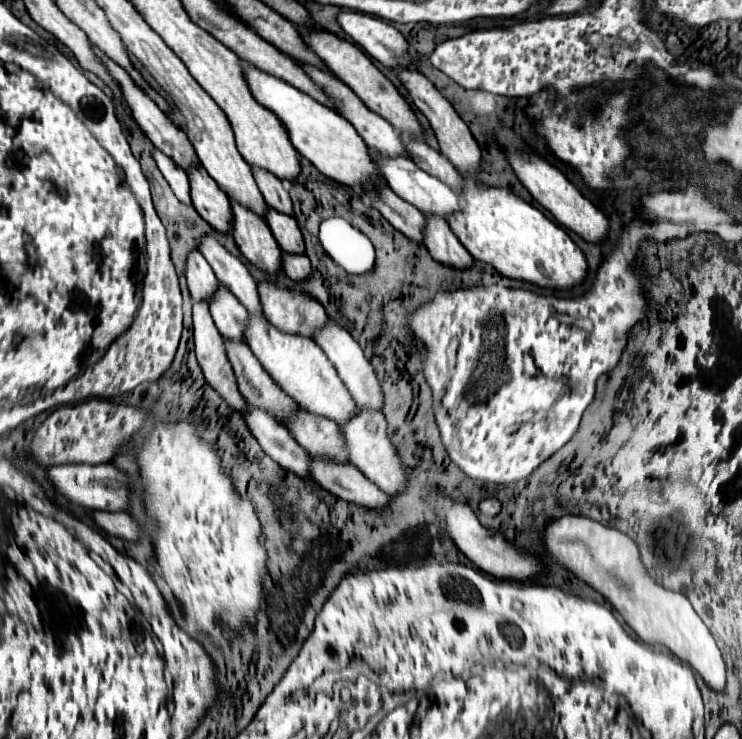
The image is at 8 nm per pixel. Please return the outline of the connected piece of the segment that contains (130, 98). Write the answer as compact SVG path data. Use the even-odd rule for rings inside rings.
M94 47L94 53L102 59L102 63L110 69L110 73L112 73L112 77L120 83L120 87L122 87L122 91L124 91L124 95L126 95L126 101L128 101L128 105L132 107L132 111L134 111L134 119L136 119L136 123L140 125L140 129L148 135L148 139L154 143L154 147L160 151L162 149L162 153L164 155L168 155L168 157L172 157L172 159L176 159L176 163L180 163L180 167L188 173L188 169L190 169L190 163L194 163L194 159L198 159L196 155L194 155L194 147L190 147L190 141L186 139L186 133L182 131L182 129L178 129L158 107L156 107L156 103L152 101L152 99L146 99L146 95L144 95L144 91L142 89L138 89L134 83L132 83L132 79L126 75L126 71L120 67L120 65L116 65L112 59L108 59L98 47Z

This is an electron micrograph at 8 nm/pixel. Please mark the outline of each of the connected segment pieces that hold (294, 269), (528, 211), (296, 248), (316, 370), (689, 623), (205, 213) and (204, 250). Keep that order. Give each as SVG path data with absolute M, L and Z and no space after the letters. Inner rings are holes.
M284 253L282 255L282 267L284 267L284 273L294 281L294 283L302 283L306 279L310 279L312 275L312 265L308 261L306 255L290 255L290 253Z
M466 179L464 189L460 191L458 197L460 197L460 203L462 203L462 211L458 211L456 215L450 217L450 229L460 239L460 243L466 247L466 251L470 251L470 255L474 259L490 265L498 275L514 279L514 281L524 281L524 283L530 283L530 285L538 285L542 289L554 289L554 287L572 289L572 287L576 287L584 281L588 263L586 263L584 253L568 237L568 233L560 225L556 225L554 221L544 217L530 203L526 203L524 199L514 195L510 189L490 187L490 185L484 185L484 183L478 185L476 181Z
M268 209L266 221L268 221L268 227L282 251L304 253L304 239L302 239L302 233L294 219L290 219L288 215L278 213L274 209Z
M256 315L248 317L246 339L266 373L278 383L278 387L282 387L282 391L286 391L286 395L290 395L296 403L302 403L306 411L314 411L314 415L322 415L340 427L356 415L358 409L352 395L346 391L346 385L340 381L334 365L312 339L282 333L266 317Z
M568 515L546 527L544 545L560 565L600 591L644 643L668 647L680 661L688 663L712 691L724 691L726 665L712 633L682 593L668 591L648 577L640 563L638 547L628 535L588 517Z
M196 167L190 171L190 187L192 187L192 203L200 217L214 227L214 231L226 235L232 231L232 207L226 193L214 183L214 179L206 173L204 167Z
M204 237L200 243L200 253L210 263L218 281L246 307L246 311L262 311L262 303L258 299L258 287L246 267L246 263L234 255L230 255L224 245L220 245L214 237Z

